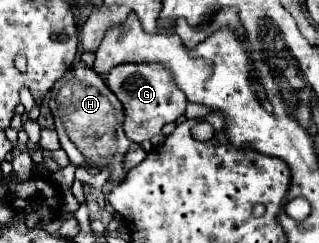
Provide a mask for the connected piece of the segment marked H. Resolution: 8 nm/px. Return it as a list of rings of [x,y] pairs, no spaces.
[[[76,63],[72,71],[68,71],[56,83],[54,94],[55,97],[50,99],[50,111],[54,117],[60,145],[66,151],[70,163],[106,169],[112,183],[122,183],[128,173],[128,169],[124,167],[124,157],[132,141],[122,129],[124,109],[114,93],[106,87],[104,79],[96,71],[88,69],[84,63]]]

